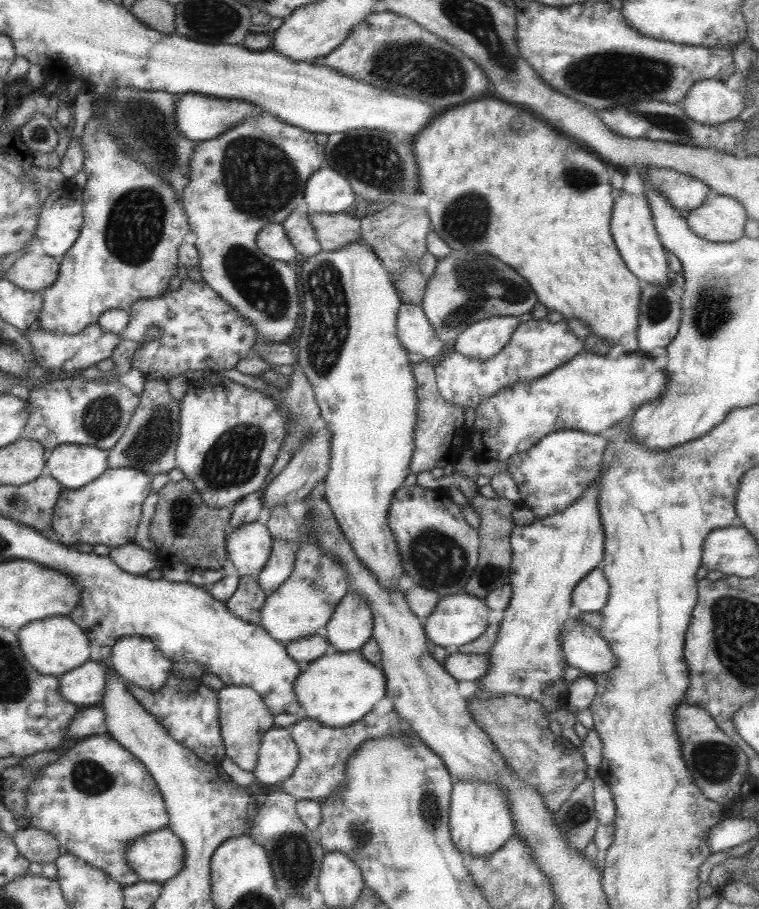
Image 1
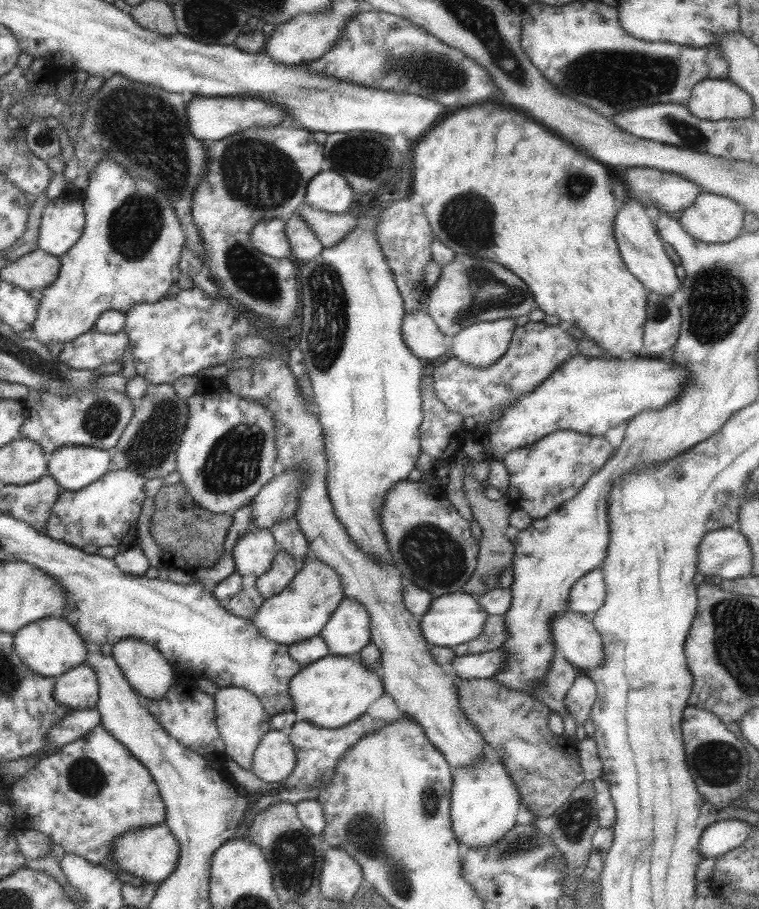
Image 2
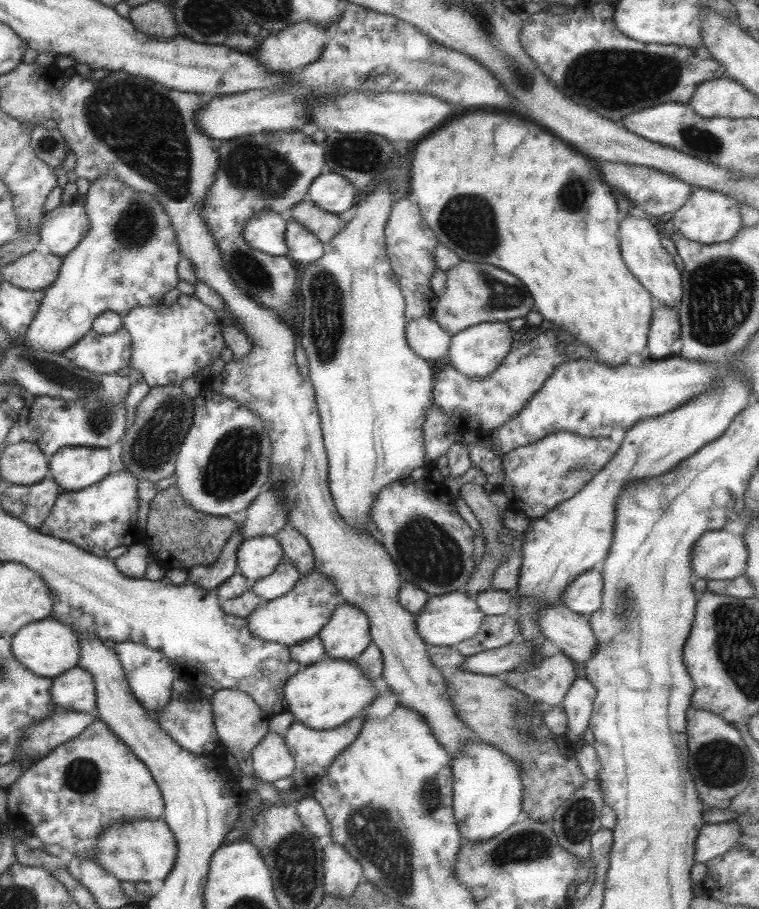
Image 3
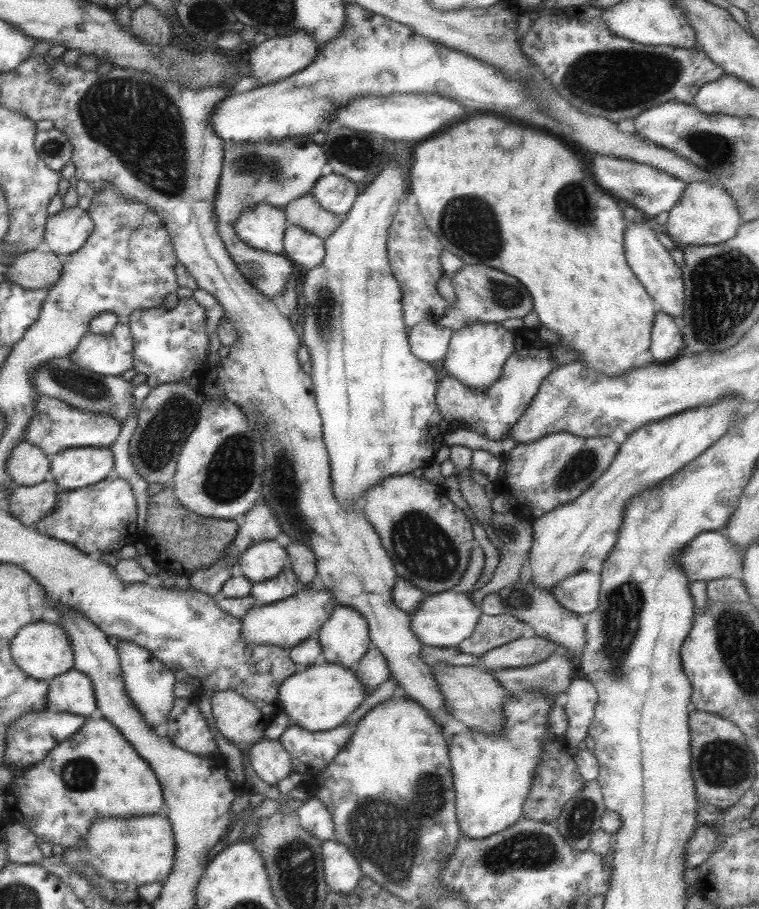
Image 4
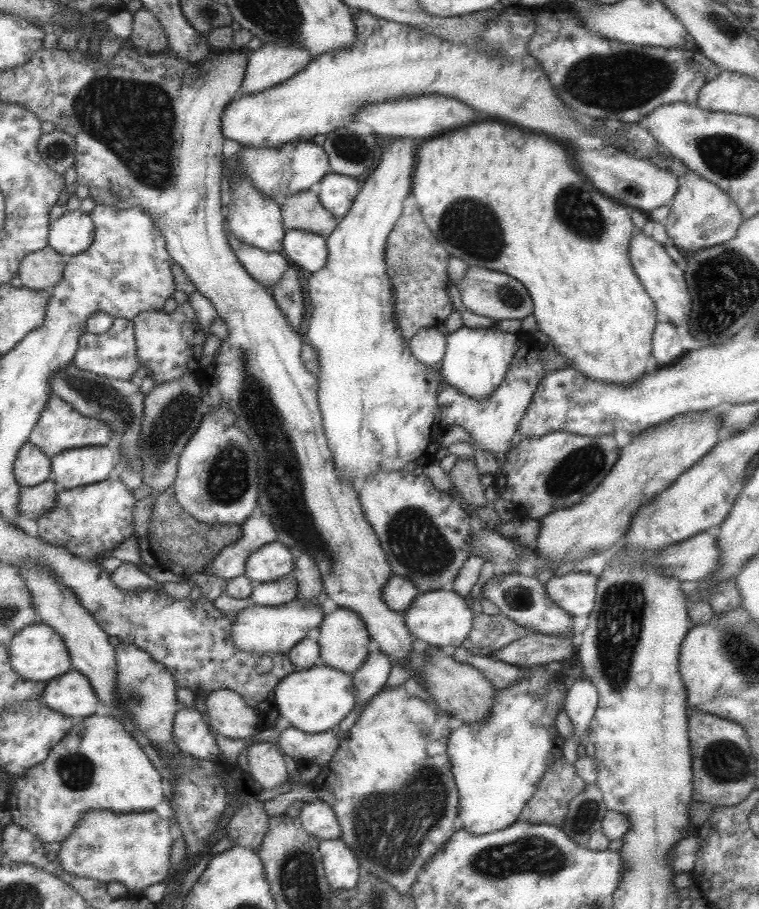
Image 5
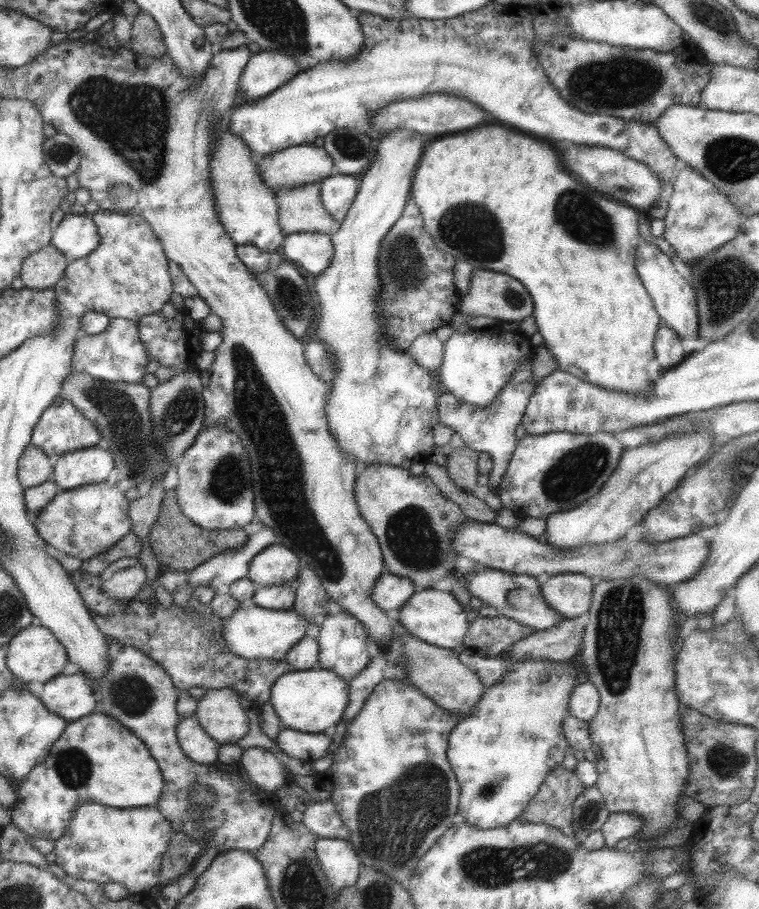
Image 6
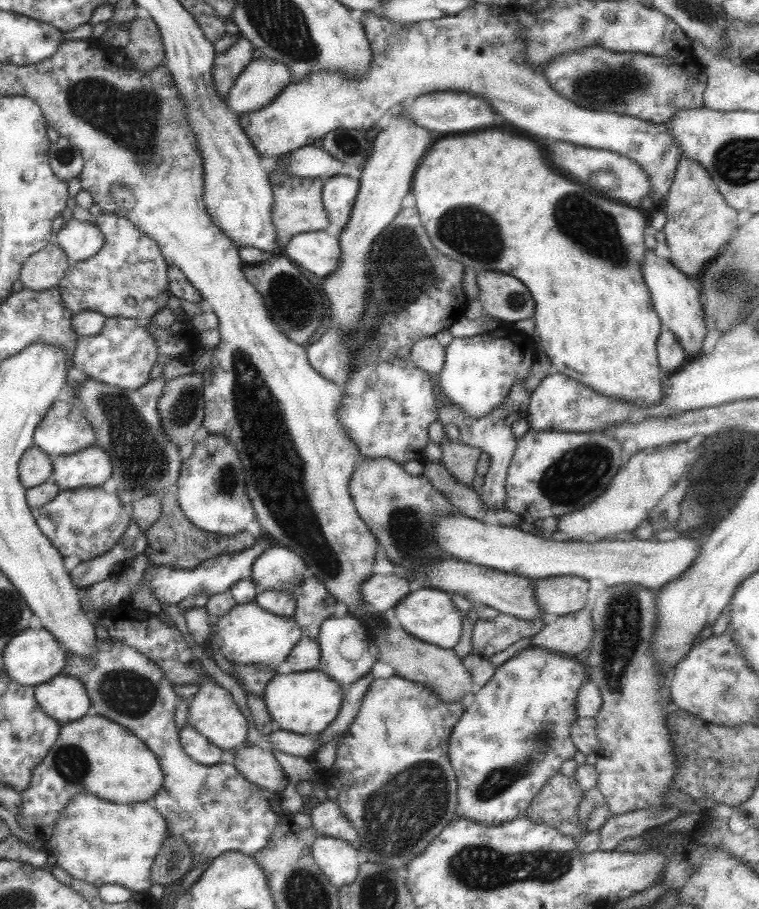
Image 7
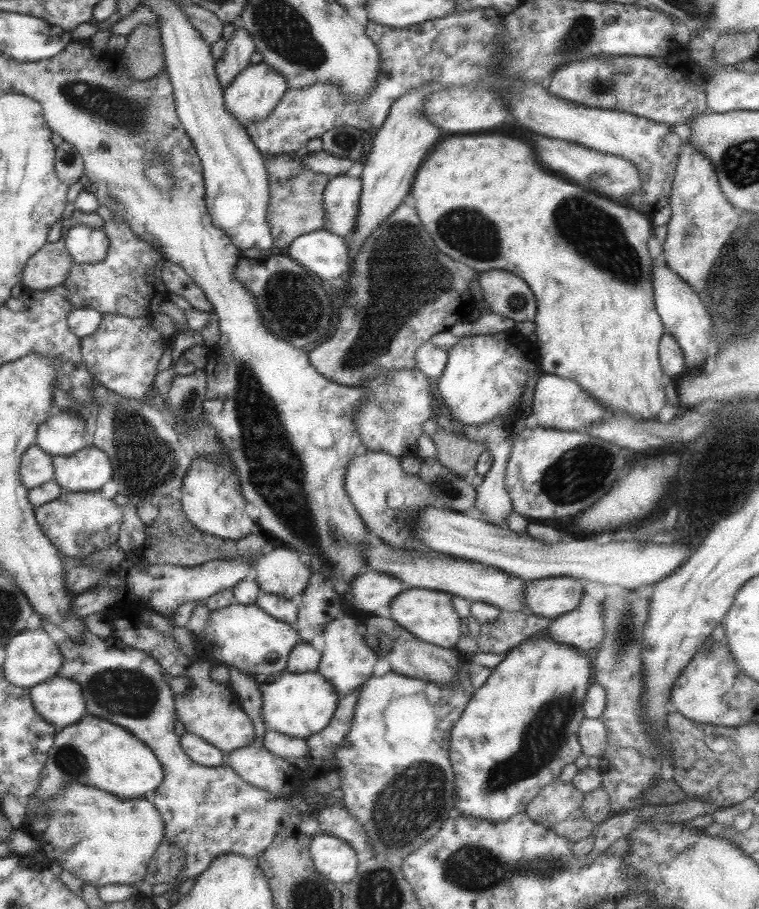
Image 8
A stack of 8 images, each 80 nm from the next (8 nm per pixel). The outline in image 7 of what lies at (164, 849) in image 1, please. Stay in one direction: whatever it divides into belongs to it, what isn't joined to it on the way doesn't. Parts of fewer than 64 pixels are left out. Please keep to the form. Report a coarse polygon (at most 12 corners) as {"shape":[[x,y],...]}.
{"shape":[[77,793],[44,841],[73,881],[152,885],[151,802]]}

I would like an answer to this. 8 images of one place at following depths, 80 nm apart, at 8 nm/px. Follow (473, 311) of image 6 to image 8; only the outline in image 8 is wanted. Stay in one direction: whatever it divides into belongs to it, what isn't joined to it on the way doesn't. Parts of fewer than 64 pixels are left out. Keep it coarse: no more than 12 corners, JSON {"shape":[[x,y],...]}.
{"shape":[[478,273],[488,310],[531,322],[536,300],[518,276]]}

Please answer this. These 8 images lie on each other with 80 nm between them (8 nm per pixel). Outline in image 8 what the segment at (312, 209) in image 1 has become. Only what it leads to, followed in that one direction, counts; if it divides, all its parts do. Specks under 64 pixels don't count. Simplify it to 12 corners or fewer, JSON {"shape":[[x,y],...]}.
{"shape":[[347,174],[322,192],[324,231],[353,233],[361,185]]}

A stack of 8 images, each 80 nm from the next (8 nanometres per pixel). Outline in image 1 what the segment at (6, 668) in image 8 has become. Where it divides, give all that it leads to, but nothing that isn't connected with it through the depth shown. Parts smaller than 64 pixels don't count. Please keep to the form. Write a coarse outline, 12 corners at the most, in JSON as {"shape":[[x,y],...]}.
{"shape":[[68,616],[16,632],[25,662],[59,677],[93,658]]}

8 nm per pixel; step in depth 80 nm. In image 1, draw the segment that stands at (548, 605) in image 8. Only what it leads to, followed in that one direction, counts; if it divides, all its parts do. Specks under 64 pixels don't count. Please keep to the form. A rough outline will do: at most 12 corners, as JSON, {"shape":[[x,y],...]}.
{"shape":[[591,570],[573,587],[568,615],[597,613],[607,583]]}

